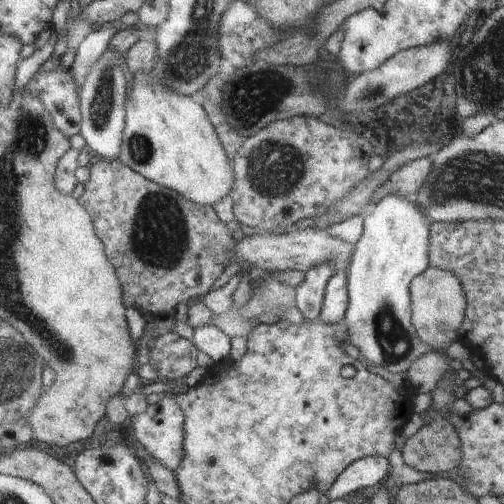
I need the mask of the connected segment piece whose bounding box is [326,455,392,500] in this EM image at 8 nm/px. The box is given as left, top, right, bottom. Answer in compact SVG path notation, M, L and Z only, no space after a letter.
M380 455L358 459L337 476L326 495L330 500L351 497L356 491L382 483L391 469L389 460Z

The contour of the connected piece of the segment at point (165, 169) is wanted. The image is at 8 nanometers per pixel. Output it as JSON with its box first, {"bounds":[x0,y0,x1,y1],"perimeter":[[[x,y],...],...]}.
{"bounds":[119,73,233,208],"perimeter":[[[152,73],[133,74],[133,84],[125,98],[125,123],[119,160],[148,180],[171,188],[190,202],[206,207],[213,208],[214,202],[229,195],[233,187],[233,166],[203,106],[192,96],[161,85]]]}

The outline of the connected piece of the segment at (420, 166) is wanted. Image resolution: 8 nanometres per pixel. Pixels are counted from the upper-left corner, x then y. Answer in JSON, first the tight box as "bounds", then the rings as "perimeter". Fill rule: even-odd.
{"bounds":[372,158,432,203],"perimeter":[[[420,158],[414,162],[408,162],[399,166],[395,173],[392,173],[382,188],[378,188],[372,203],[380,200],[384,195],[398,195],[406,199],[413,199],[421,189],[424,179],[429,175],[432,164],[428,158]]]}

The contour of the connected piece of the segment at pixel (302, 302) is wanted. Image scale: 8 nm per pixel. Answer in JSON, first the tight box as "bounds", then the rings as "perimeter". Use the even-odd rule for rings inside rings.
{"bounds":[294,263,333,322],"perimeter":[[[331,263],[318,265],[307,270],[304,281],[297,286],[294,306],[298,307],[305,321],[312,322],[319,319],[325,288],[333,274]]]}

